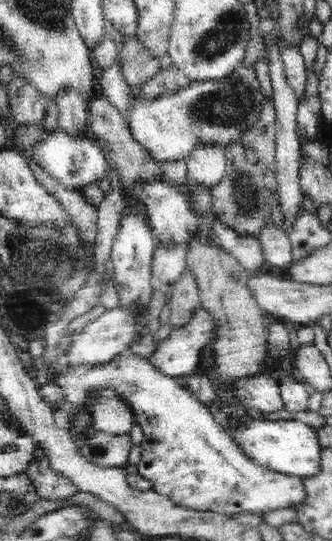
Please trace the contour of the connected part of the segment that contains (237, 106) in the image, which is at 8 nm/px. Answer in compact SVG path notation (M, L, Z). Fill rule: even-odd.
M254 64L241 65L219 80L190 81L185 88L150 101L139 99L135 88L129 127L155 160L186 160L197 147L219 145L225 150L238 143L243 133L257 126L265 99Z

